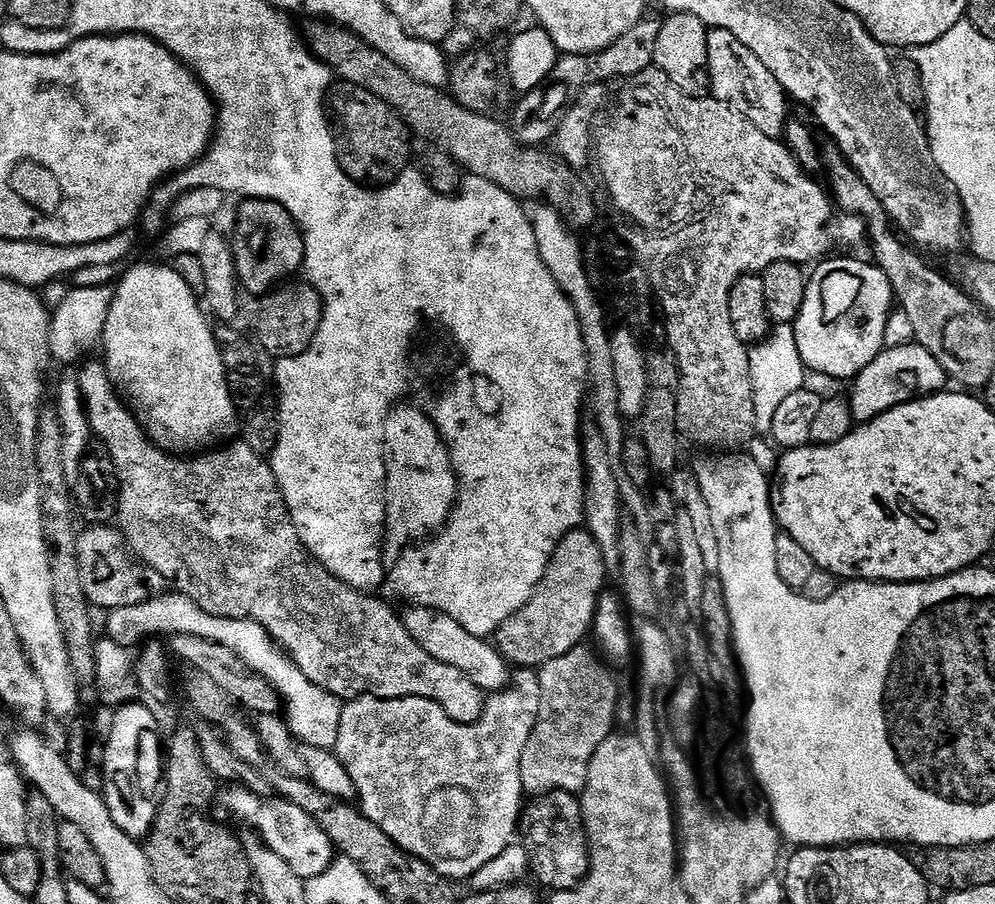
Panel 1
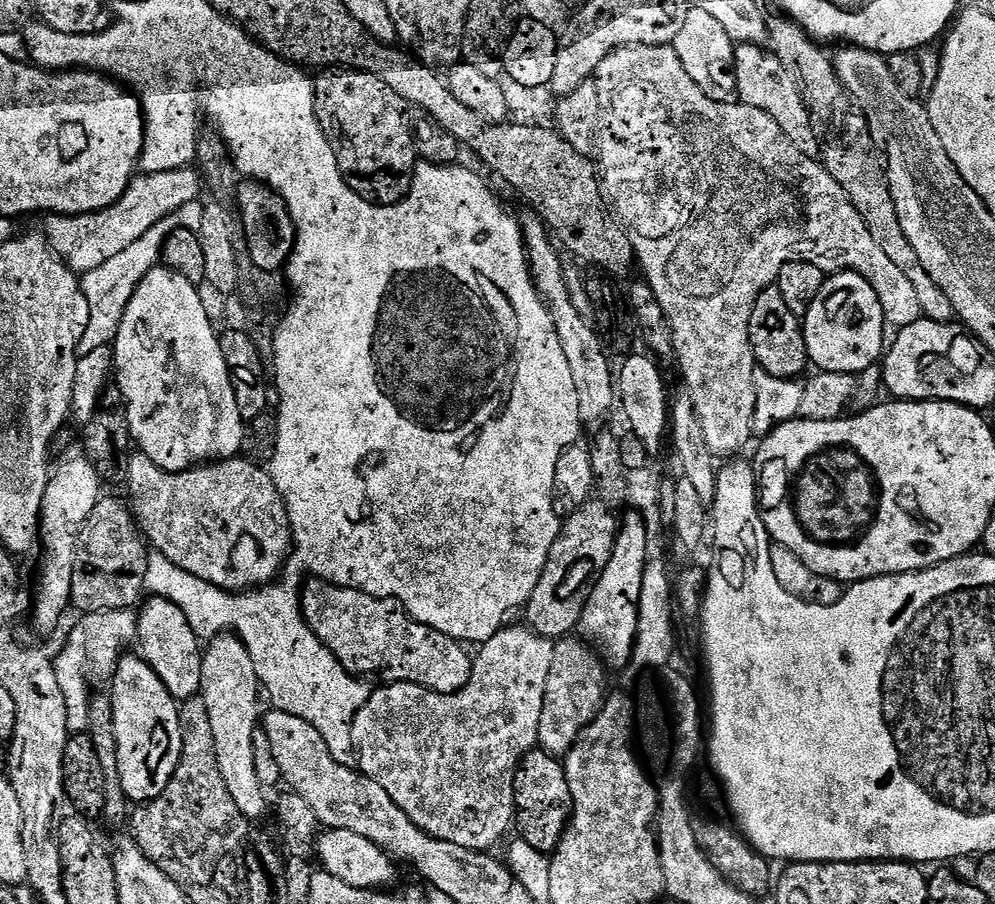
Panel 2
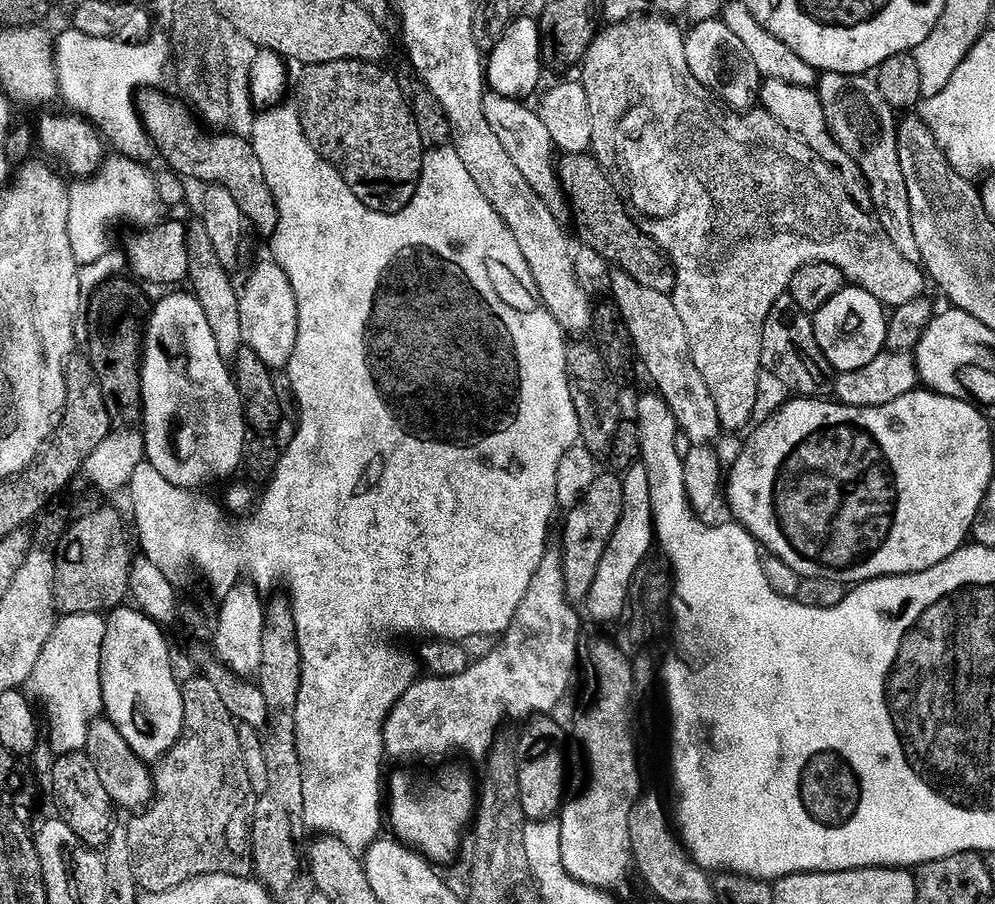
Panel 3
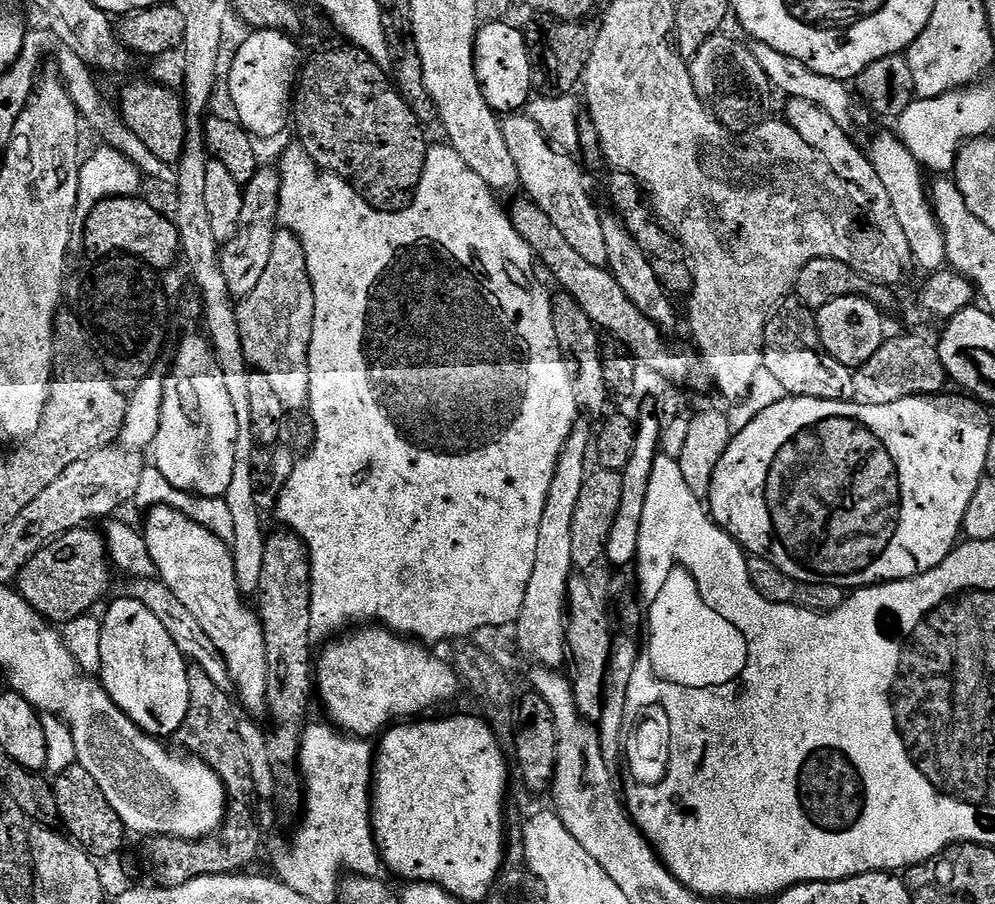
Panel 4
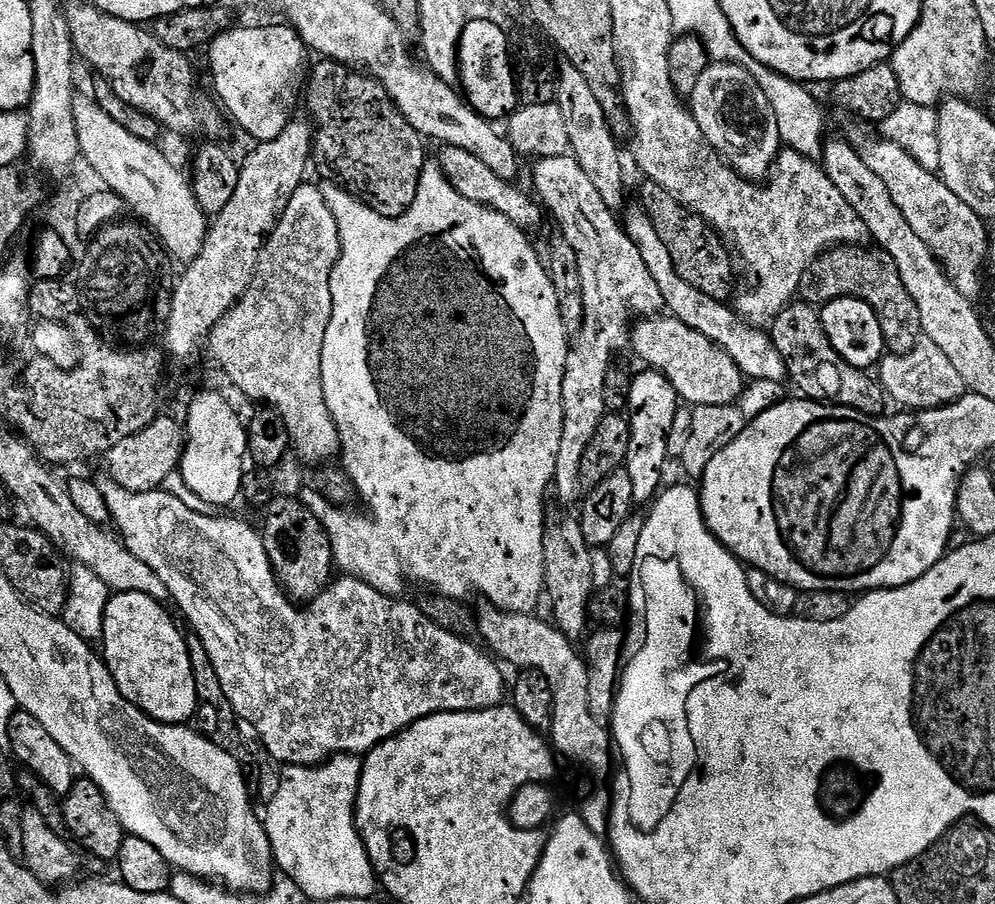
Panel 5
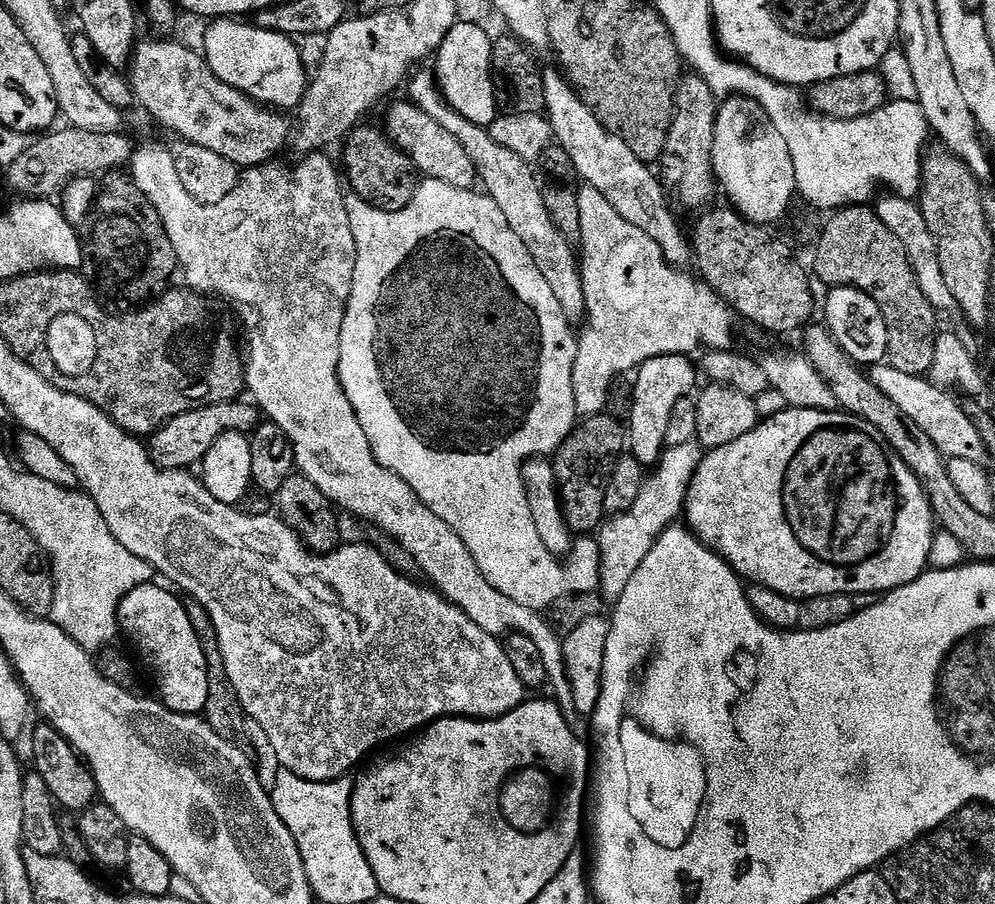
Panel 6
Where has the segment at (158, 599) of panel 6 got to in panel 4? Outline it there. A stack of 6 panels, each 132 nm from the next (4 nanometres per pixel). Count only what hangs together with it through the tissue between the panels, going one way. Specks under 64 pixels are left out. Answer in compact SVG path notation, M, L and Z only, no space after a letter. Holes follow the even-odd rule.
M125 598L116 600L104 612L104 620L99 621L100 641L102 642L102 658L98 679L103 684L106 694L144 731L147 736L157 738L175 737L176 731L186 718L186 710L190 710L190 682L188 681L189 661L174 646L174 638L166 634L166 626L142 606L142 602Z

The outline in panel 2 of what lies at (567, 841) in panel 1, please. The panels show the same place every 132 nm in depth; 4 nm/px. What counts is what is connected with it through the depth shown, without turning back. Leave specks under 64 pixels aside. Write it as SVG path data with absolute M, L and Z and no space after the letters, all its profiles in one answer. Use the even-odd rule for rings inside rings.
M543 750L526 753L516 768L516 814L514 828L519 839L530 843L539 852L550 854L557 845L568 826L572 814L572 795L566 782L563 763L557 757Z

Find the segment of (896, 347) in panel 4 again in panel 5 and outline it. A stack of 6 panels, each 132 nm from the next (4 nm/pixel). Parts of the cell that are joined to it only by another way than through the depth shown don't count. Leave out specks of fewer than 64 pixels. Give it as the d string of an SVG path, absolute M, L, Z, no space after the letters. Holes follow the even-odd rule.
M922 338L914 346L914 350L910 350L901 356L885 355L878 365L878 383L884 389L889 401L897 400L904 410L923 410L925 408L944 408L948 404L954 403L965 396L966 389L962 382L962 374L958 374L958 370L950 363L950 358L946 358L946 354L942 354L942 350L938 350L938 346L934 346L934 342L930 342L927 338Z

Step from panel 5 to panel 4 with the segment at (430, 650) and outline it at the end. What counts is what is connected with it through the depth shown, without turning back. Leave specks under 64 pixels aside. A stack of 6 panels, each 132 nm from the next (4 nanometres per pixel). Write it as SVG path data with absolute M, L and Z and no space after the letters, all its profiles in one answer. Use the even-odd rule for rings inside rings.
M158 505L145 516L148 517L142 523L142 531L146 550L154 558L156 576L198 618L202 630L210 634L210 642L218 646L230 670L235 691L244 696L254 695L256 684L268 683L268 647L257 609L247 604L249 601L240 591L233 549L205 526L174 508ZM360 626L333 639L329 644L332 645L321 656L319 653L315 661L314 688L318 693L318 700L324 703L324 708L328 711L327 719L339 731L350 736L375 737L393 722L419 717L427 713L424 712L427 708L454 699L456 691L462 687L462 680L451 664L440 661L423 643L413 642L383 626Z

